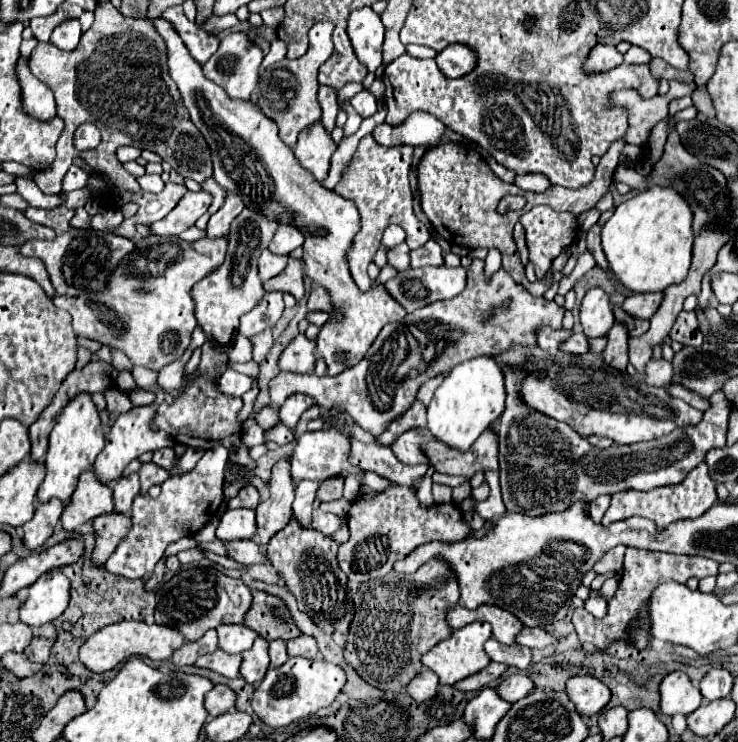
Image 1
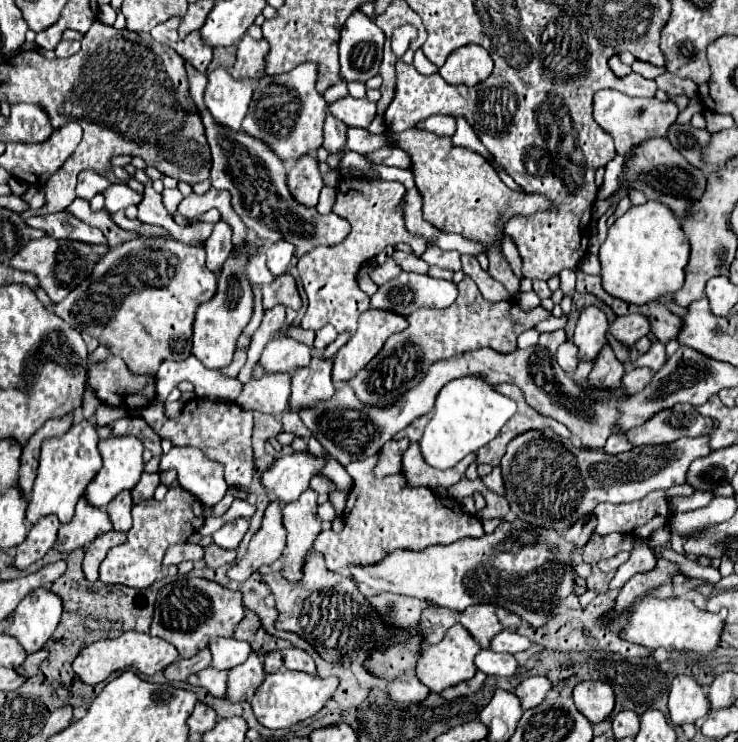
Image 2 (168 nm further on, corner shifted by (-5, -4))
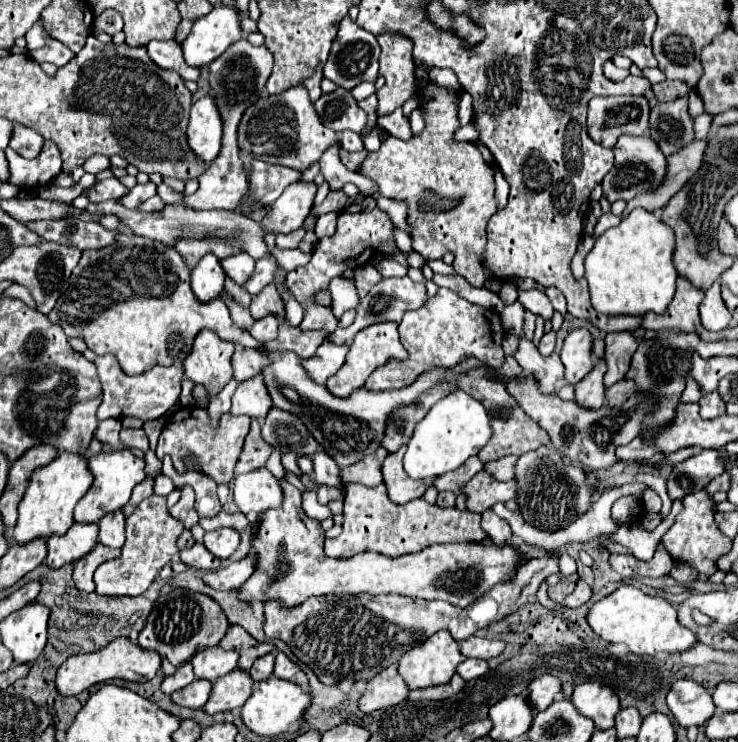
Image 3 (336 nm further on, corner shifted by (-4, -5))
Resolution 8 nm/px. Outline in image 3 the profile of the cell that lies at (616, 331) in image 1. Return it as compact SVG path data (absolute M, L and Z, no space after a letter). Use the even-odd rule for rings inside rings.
M598 358L594 370L588 372L580 384L576 384L576 402L588 408L600 408L606 400L606 386L604 386L604 372L606 360Z

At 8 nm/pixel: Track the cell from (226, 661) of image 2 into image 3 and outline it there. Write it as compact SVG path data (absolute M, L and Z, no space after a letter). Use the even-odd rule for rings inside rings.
M210 646L194 654L190 660L194 666L196 678L206 678L210 682L218 680L220 676L228 674L238 666L240 654L236 650L222 650L220 646Z

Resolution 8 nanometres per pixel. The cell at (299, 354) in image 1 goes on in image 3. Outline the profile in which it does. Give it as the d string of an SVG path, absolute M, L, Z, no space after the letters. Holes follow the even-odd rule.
M240 346L236 348L234 352L234 358L232 358L232 366L234 366L234 378L244 382L248 378L254 378L262 372L264 366L268 366L272 360L266 356L266 354L260 354L260 350L248 350L248 348L242 348Z

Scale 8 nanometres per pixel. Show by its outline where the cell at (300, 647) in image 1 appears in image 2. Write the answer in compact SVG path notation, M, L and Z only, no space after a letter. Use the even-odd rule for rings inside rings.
M285 649L283 651L283 665L291 671L303 671L303 673L315 673L313 659L303 649Z

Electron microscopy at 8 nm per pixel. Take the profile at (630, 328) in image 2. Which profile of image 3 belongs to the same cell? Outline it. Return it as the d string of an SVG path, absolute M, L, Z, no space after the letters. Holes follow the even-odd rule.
M624 330L624 332L610 332L604 338L606 342L606 364L608 364L608 372L604 374L604 382L606 386L612 386L614 382L622 380L630 368L630 358L638 348L638 342L634 338L632 332Z

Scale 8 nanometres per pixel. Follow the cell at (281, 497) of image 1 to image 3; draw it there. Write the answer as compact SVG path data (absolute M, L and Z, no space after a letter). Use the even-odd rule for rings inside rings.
M248 554L246 558L222 568L222 570L208 572L204 576L204 582L210 584L214 590L238 590L252 576L256 566L258 566L258 556Z

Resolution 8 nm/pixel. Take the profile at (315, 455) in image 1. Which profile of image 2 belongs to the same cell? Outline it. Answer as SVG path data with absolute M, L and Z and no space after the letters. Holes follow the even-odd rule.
M311 453L277 457L273 465L261 473L261 485L269 501L277 501L279 505L297 501L297 497L309 487L309 479L321 473L323 463L323 459L315 459Z

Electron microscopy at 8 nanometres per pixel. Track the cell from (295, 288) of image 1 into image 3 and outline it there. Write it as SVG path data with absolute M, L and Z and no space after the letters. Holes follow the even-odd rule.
M268 284L260 294L256 294L252 300L252 306L250 306L250 314L256 320L264 318L268 314L272 314L276 318L284 318L284 312L286 312L286 304L284 304L284 298L280 296L276 284Z

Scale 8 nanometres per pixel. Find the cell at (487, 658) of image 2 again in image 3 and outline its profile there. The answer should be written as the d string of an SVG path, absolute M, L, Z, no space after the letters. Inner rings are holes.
M468 658L464 660L458 670L456 670L464 680L472 680L472 678L480 678L484 674L490 672L490 666L486 660L480 660L480 658Z

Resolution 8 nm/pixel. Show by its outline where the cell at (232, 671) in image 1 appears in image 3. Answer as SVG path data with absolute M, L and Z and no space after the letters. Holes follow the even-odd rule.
M194 680L190 686L184 686L180 690L176 690L172 694L172 700L180 706L188 706L188 708L202 708L208 702L212 690L212 682L208 680Z

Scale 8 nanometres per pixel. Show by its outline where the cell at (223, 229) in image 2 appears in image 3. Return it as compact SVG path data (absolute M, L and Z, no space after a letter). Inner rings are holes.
M208 252L192 270L192 290L196 298L202 298L204 302L220 296L224 290L224 272L220 260L212 252Z

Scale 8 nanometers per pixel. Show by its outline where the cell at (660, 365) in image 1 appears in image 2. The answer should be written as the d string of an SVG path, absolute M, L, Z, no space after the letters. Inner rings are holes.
M641 367L641 369L631 369L629 373L623 375L621 379L621 387L627 395L633 395L637 391L641 391L653 377L653 371L647 369L647 367Z

